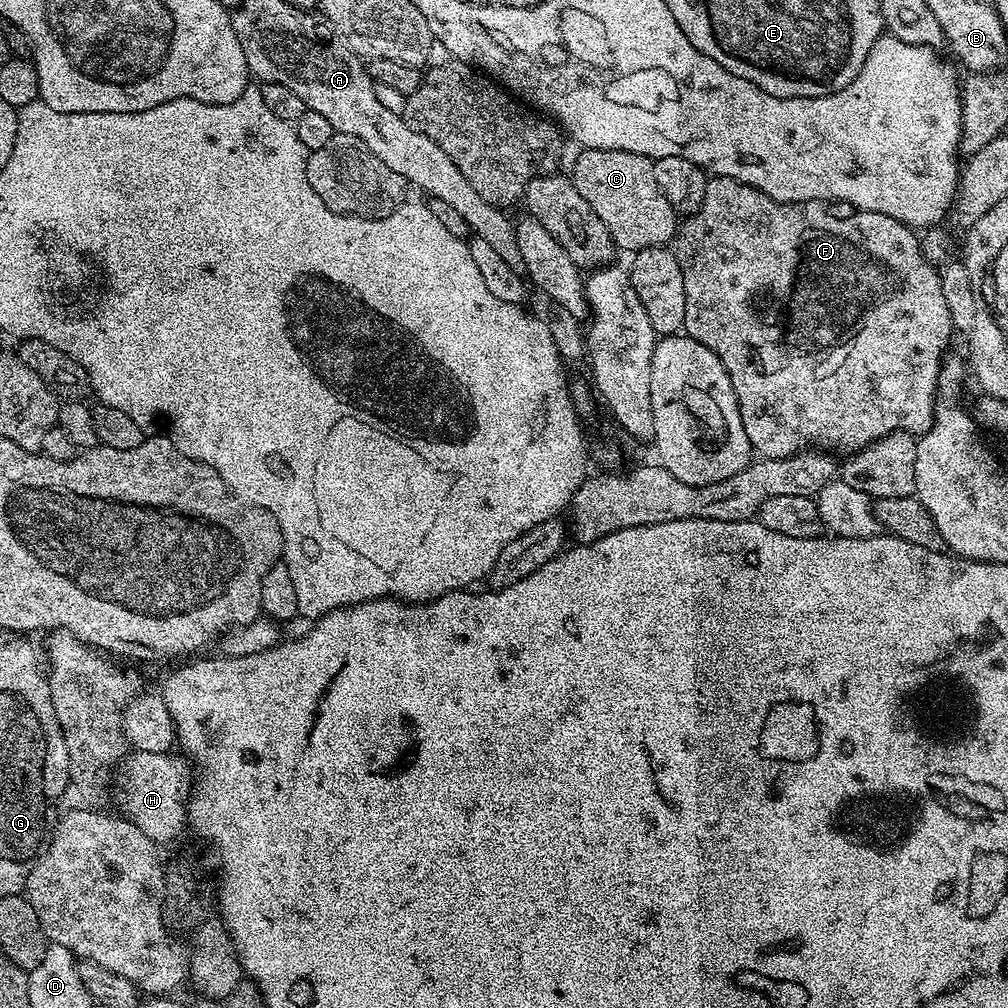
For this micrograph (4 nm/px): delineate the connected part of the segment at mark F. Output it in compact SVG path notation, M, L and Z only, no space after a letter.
M712 176L709 179L708 185L706 186L706 198L702 198L702 206L698 206L698 210L691 213L685 220L688 221L685 224L683 221L677 227L674 237L674 251L680 263L682 282L686 290L686 318L684 319L683 331L690 338L694 338L700 342L702 346L710 349L722 362L726 374L730 376L730 386L734 386L734 394L736 395L738 410L742 418L742 430L746 430L746 438L750 442L753 453L759 454L765 460L773 460L774 458L795 456L815 446L817 449L831 450L833 453L844 452L843 454L851 454L853 452L861 452L867 444L872 444L875 440L883 436L889 436L892 432L923 434L930 430L930 426L936 417L940 368L944 365L944 357L949 351L948 343L951 342L952 336L954 337L954 329L952 319L950 318L950 306L946 306L946 294L943 293L940 272L937 269L932 269L935 268L933 261L925 256L921 237L913 229L902 222L898 222L894 218L890 218L886 214L874 214L873 212L853 210L846 204L837 204L822 200L807 200L801 204L783 204L766 194L762 194L762 190L758 190L754 186L743 184L734 178L726 178L725 176Z

